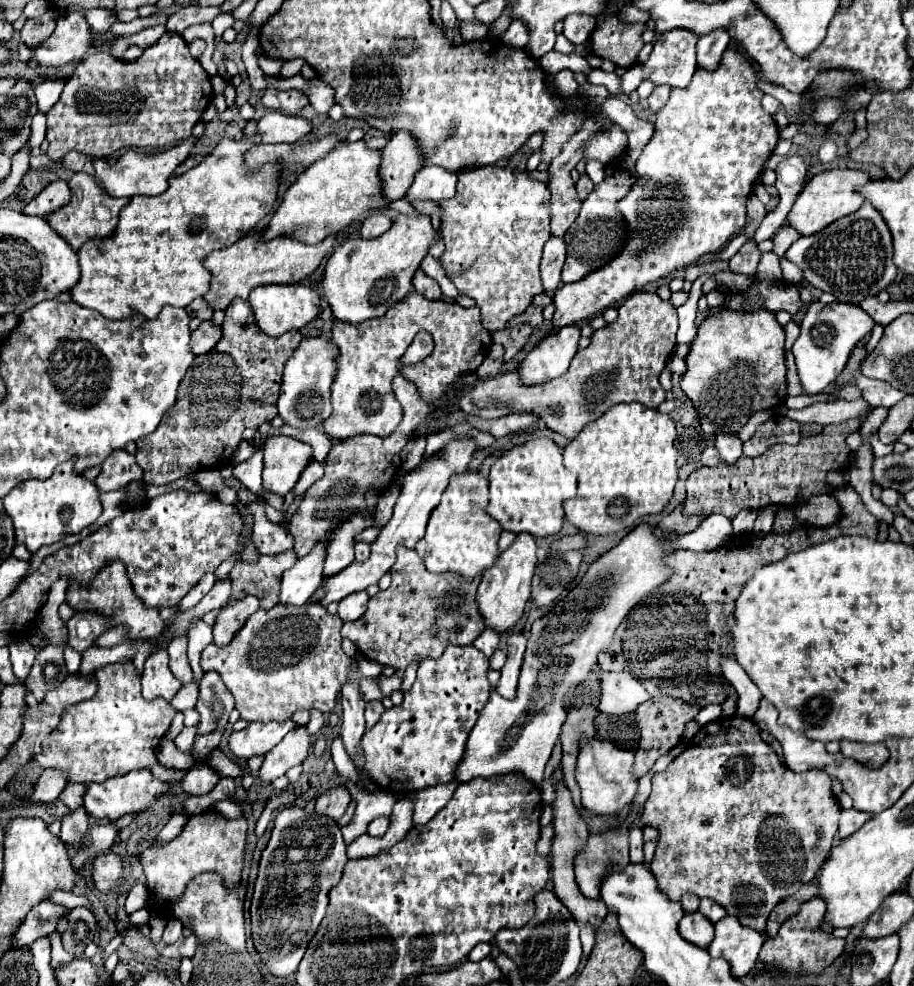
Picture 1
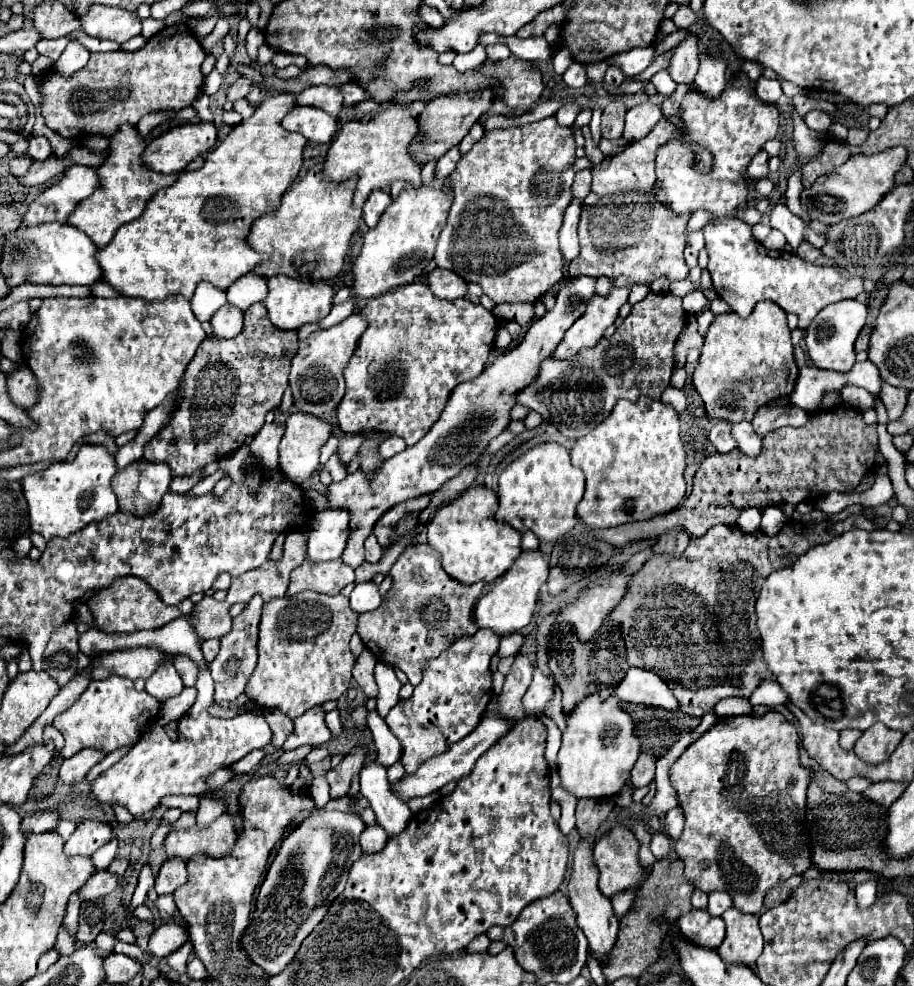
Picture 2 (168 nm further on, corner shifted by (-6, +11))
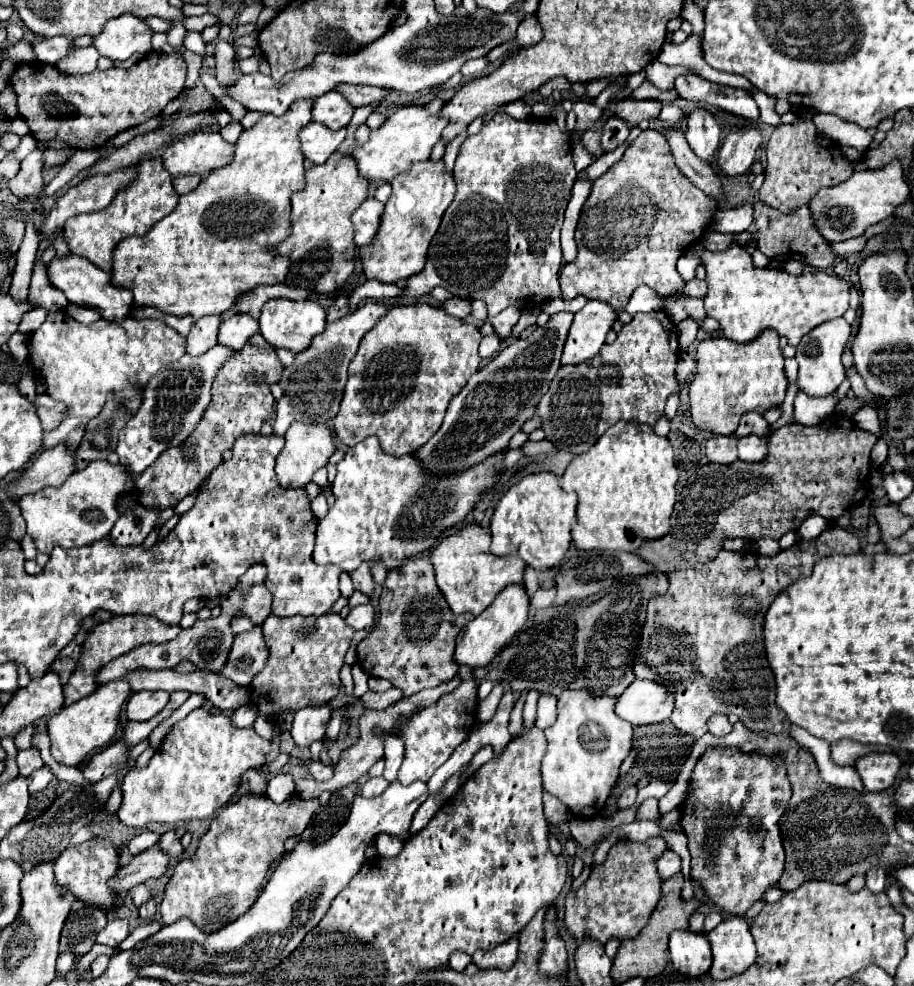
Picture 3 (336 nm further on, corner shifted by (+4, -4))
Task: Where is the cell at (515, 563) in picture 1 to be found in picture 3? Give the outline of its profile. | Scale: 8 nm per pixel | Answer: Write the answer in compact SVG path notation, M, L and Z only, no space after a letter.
M520 585L506 587L486 611L482 611L474 621L470 621L464 627L464 631L462 631L460 639L458 639L456 651L454 651L454 663L460 665L460 667L466 665L470 669L486 667L512 641L512 637L516 633L520 633L526 619L528 619L528 595L526 595L526 589L520 587Z

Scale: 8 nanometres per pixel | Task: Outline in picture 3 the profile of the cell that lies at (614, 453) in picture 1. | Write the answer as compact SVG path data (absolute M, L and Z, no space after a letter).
M620 421L612 425L594 447L584 455L578 455L568 465L560 483L564 491L578 495L578 521L572 527L574 545L580 551L638 551L642 541L660 539L670 531L670 515L676 503L676 483L679 479L678 466L672 445L666 437L658 437L652 427L636 421Z

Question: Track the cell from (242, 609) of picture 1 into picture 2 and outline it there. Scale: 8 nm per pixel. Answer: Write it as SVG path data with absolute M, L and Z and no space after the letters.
M256 594L246 606L244 610L232 620L232 630L220 638L220 652L214 658L214 662L210 664L212 670L212 678L214 678L214 702L232 702L236 700L236 696L240 696L244 692L244 686L250 678L250 674L256 668L256 640L258 640L258 620L262 614L262 598Z

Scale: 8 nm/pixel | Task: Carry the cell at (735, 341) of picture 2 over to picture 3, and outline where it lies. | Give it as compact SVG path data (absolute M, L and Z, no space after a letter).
M764 331L756 343L732 343L726 337L704 339L698 343L698 373L690 383L690 411L696 427L712 431L714 435L734 435L740 417L746 411L758 411L764 415L770 407L778 407L784 401L786 393L786 375L784 375L784 357L778 347L776 331Z

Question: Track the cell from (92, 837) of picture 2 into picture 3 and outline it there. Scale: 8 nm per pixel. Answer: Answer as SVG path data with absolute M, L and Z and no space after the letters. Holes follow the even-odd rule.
M102 839L102 843L86 841L76 847L68 847L60 855L60 859L54 861L54 873L56 881L60 887L68 889L78 901L90 905L90 907L100 907L104 911L112 911L116 907L116 893L110 889L108 881L120 871L120 855L118 849L110 839ZM98 847L98 849L96 849Z

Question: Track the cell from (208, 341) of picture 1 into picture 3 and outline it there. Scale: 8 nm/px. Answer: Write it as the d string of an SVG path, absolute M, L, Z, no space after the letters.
M248 313L234 315L226 321L222 321L220 333L218 333L218 343L228 345L232 349L242 349L248 343L248 339L256 333L258 333L258 321L252 315L248 315Z

